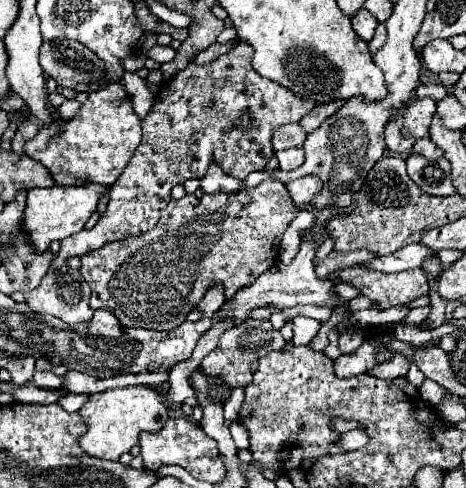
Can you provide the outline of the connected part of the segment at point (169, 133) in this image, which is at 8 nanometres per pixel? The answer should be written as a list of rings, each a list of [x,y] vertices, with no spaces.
[[[237,41],[229,53],[219,55],[211,65],[189,65],[171,83],[159,85],[155,103],[141,121],[143,139],[125,171],[111,185],[111,199],[105,213],[93,229],[83,229],[61,241],[61,249],[49,269],[65,265],[71,257],[83,257],[105,243],[151,231],[171,201],[171,187],[191,177],[201,179],[211,163],[235,179],[265,169],[265,163],[275,153],[271,145],[275,129],[287,123],[299,123],[315,105],[259,77],[251,67],[251,53],[253,47],[247,41]]]

